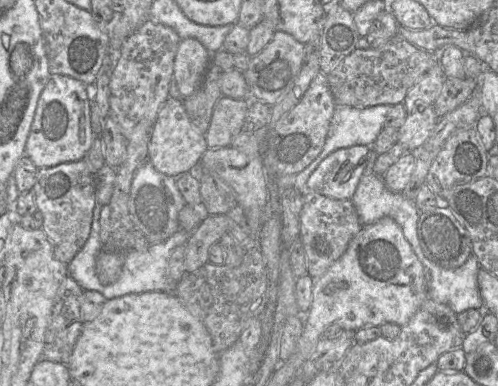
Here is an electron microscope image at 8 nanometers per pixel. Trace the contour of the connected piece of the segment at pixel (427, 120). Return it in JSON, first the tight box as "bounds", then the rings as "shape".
{"bounds":[398,106,439,152],"shape":[[[433,106],[408,114],[404,125],[398,130],[398,143],[408,152],[413,152],[427,141],[439,120]]]}

